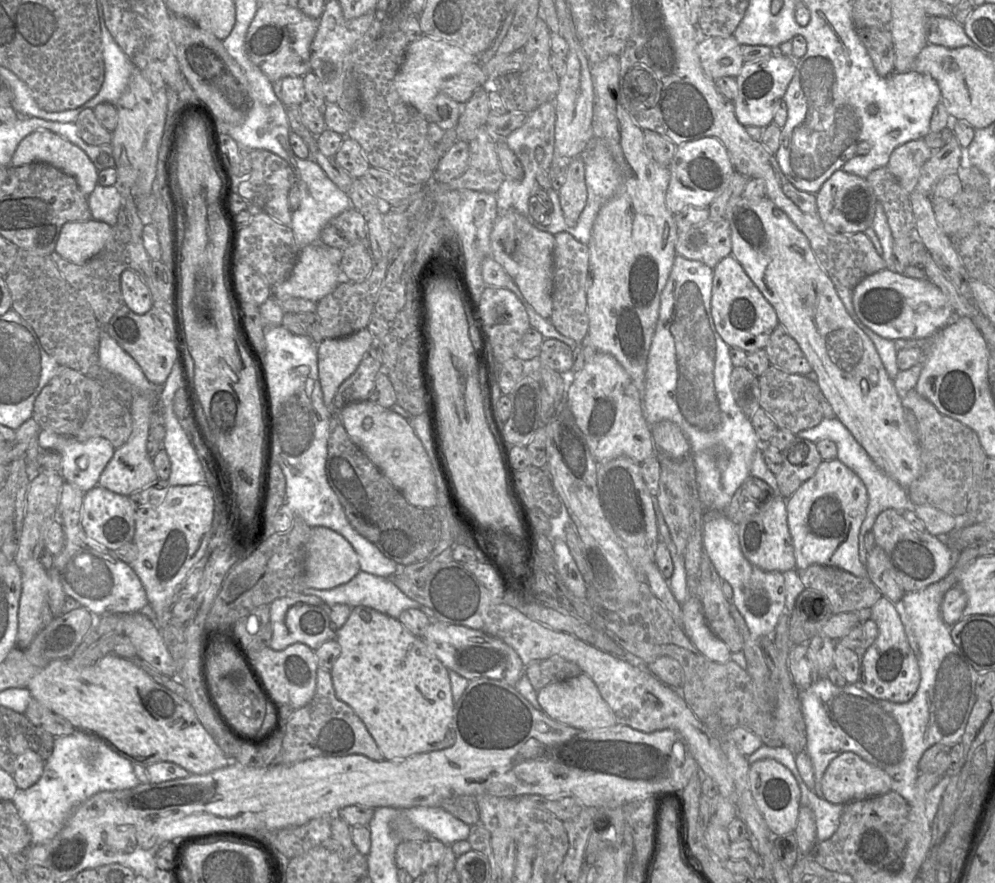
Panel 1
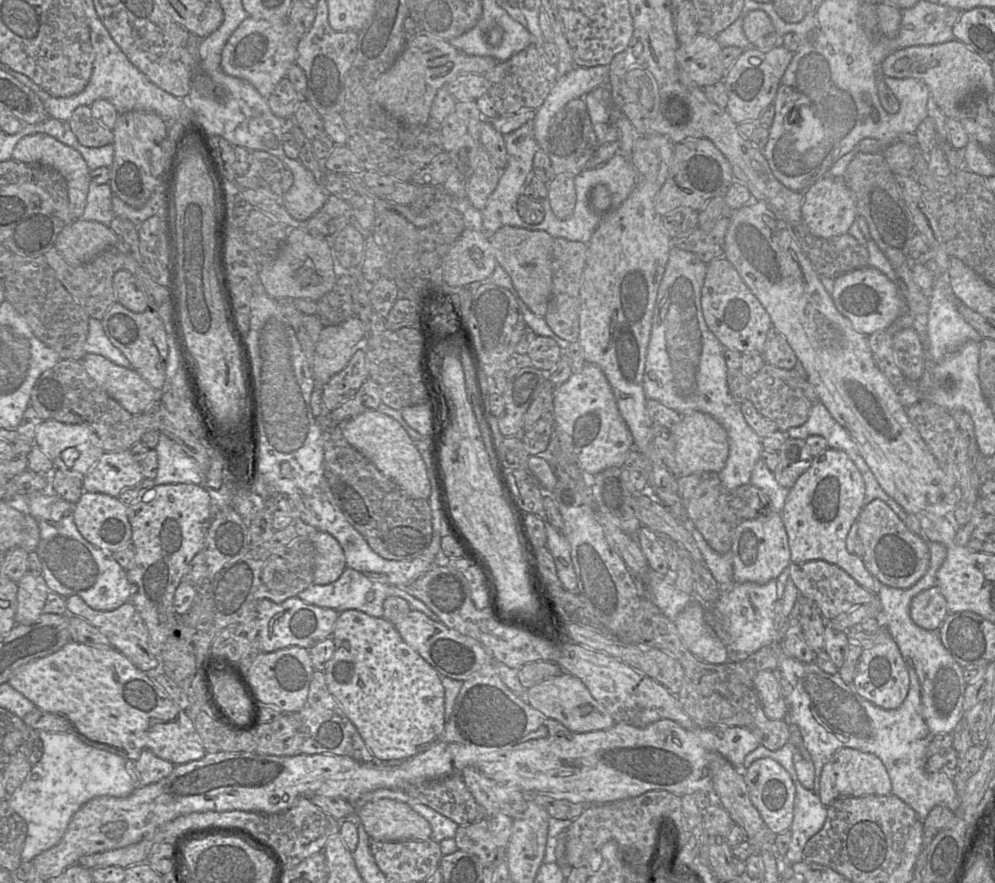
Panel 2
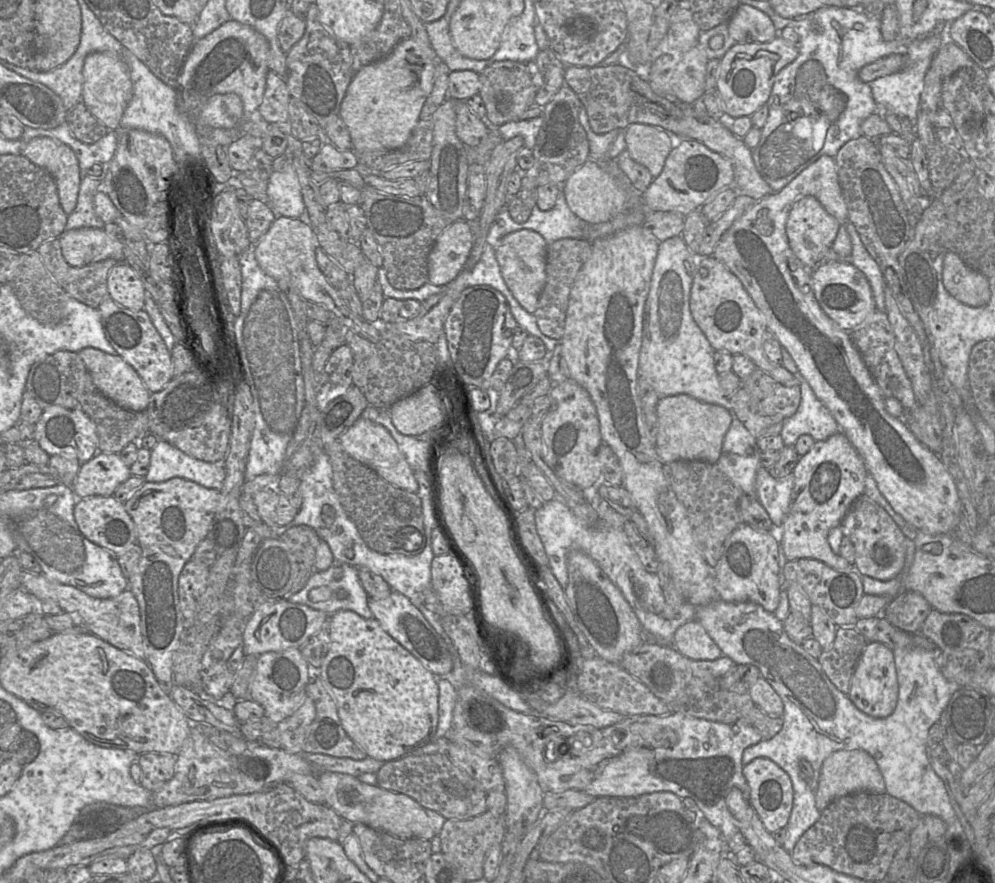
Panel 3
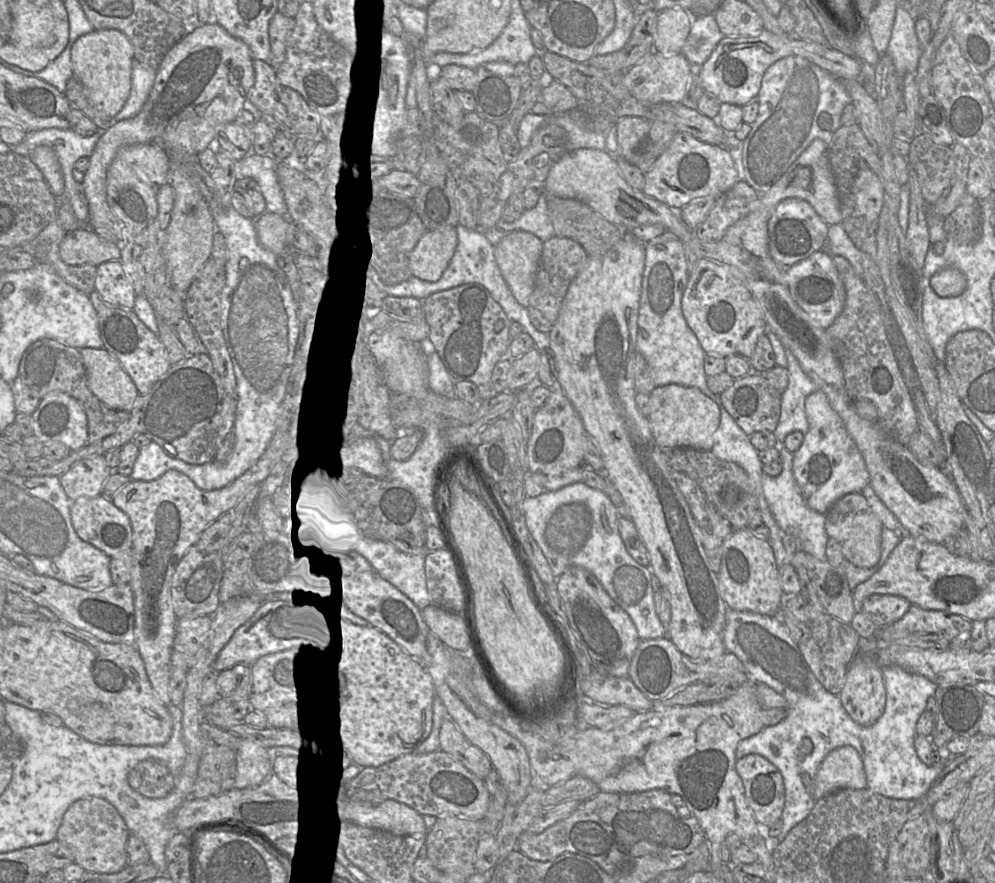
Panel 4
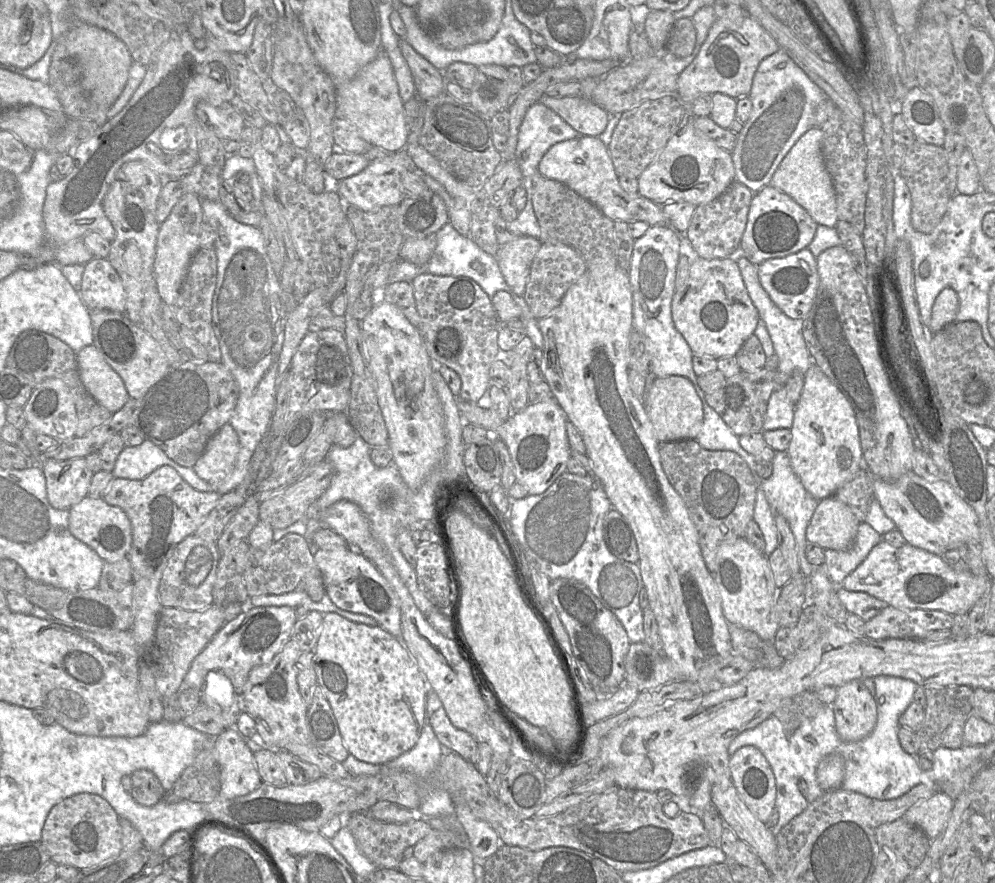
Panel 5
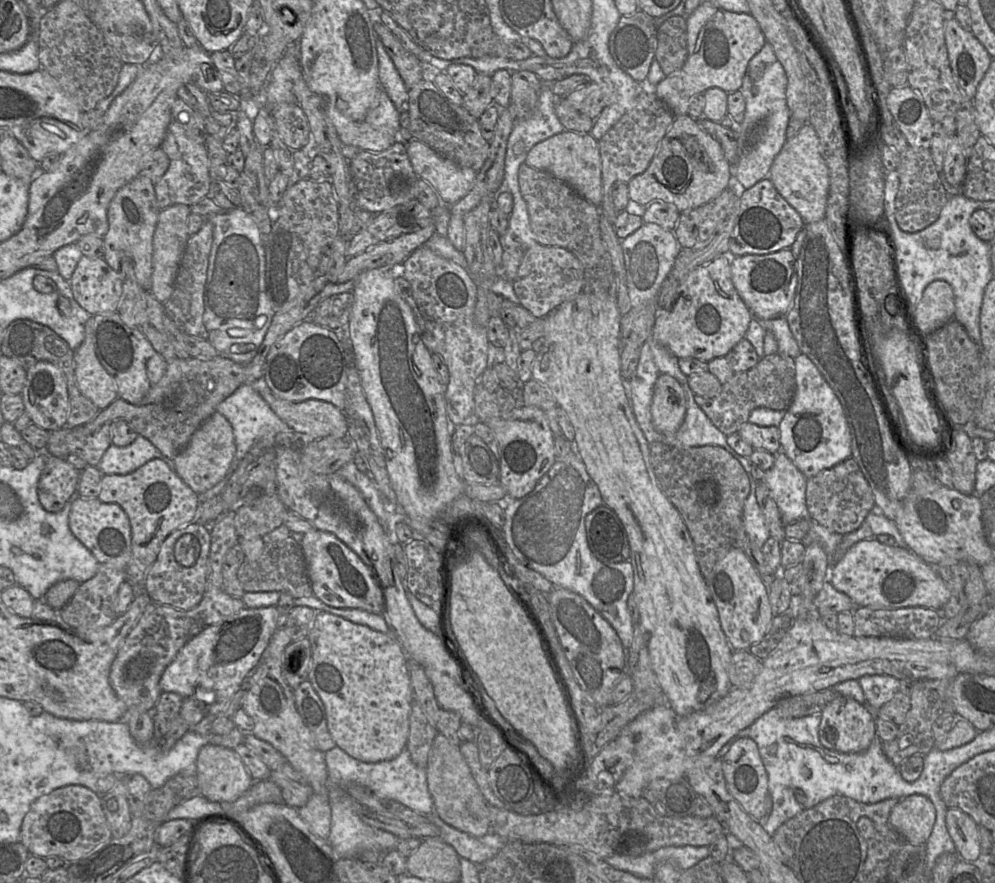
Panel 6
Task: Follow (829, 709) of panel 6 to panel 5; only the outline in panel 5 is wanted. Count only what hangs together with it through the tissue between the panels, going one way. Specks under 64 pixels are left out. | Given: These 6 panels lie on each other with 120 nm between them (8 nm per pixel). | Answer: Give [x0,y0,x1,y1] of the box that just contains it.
[831,680,877,741]

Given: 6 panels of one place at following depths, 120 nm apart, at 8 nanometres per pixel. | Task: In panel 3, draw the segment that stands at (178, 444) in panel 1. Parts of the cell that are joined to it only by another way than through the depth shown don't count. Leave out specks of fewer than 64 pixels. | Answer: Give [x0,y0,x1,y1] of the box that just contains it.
[147,440,226,490]

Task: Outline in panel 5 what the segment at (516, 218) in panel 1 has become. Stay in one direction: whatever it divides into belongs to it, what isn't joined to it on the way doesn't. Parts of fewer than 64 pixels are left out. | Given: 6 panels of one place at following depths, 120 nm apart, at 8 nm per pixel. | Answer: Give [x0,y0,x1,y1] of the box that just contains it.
[497,236,542,296]

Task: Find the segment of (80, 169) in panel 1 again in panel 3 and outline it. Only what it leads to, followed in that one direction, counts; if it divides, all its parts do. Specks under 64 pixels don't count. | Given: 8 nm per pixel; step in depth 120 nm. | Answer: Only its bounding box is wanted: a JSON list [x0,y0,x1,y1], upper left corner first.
[21,137,82,215]

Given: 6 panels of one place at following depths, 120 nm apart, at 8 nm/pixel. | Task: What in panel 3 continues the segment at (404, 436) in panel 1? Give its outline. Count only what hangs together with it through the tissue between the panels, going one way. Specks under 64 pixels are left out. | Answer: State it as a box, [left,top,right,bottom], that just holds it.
[338,417,419,493]

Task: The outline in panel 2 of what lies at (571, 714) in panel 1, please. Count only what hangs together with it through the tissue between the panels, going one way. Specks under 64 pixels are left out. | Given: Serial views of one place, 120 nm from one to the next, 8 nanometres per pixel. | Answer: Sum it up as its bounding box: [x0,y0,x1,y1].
[527,673,616,733]

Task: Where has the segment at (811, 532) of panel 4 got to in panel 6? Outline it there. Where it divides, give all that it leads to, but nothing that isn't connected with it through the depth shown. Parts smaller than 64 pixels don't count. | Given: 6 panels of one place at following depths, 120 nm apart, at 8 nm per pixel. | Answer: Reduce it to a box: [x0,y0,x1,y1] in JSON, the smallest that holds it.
[762,450,808,524]

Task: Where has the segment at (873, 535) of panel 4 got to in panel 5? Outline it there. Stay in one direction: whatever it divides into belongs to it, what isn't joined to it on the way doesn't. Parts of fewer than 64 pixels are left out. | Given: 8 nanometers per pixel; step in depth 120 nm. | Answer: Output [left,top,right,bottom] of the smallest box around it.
[806,496,860,550]

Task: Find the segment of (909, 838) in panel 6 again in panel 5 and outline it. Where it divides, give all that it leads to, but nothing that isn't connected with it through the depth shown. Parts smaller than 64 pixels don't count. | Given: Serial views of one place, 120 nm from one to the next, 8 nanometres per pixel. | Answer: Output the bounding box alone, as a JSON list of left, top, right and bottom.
[903,791,954,840]

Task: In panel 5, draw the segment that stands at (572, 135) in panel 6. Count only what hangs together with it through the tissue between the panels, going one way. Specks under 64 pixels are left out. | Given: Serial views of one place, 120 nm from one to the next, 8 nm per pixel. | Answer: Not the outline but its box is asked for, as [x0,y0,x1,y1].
[538,136,670,226]

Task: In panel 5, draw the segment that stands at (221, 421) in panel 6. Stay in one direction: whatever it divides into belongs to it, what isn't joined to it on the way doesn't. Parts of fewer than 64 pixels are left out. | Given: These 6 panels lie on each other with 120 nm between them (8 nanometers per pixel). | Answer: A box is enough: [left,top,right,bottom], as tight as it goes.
[192,423,239,483]

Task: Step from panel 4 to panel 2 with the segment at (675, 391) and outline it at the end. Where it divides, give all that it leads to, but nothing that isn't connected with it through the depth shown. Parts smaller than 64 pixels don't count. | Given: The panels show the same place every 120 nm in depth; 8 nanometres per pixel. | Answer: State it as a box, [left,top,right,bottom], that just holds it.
[673,411,729,476]

